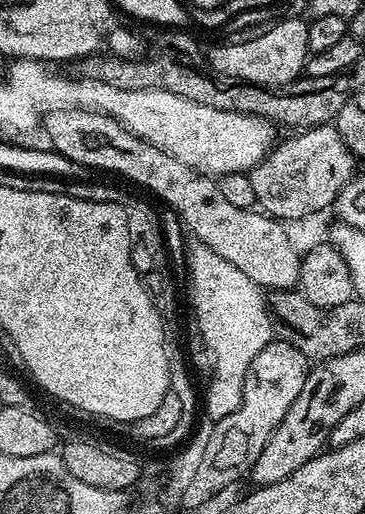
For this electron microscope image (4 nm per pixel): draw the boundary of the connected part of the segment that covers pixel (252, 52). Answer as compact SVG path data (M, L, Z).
M302 18L302 20L280 20L277 22L276 25L273 26L273 28L267 28L268 27L265 27L263 30L260 30L265 30L265 32L257 31L255 34L252 34L257 34L257 36L249 35L247 38L236 38L233 39L231 42L224 42L228 44L220 44L217 46L216 49L213 50L212 53L207 53L206 59L208 63L212 65L212 71L217 72L218 74L226 74L230 78L234 78L235 80L241 80L242 82L246 82L247 84L263 84L265 86L288 86L288 83L290 83L291 80L296 80L299 78L299 76L302 76L302 73L305 71L308 62L308 57L310 55L308 50L308 20L304 18Z

